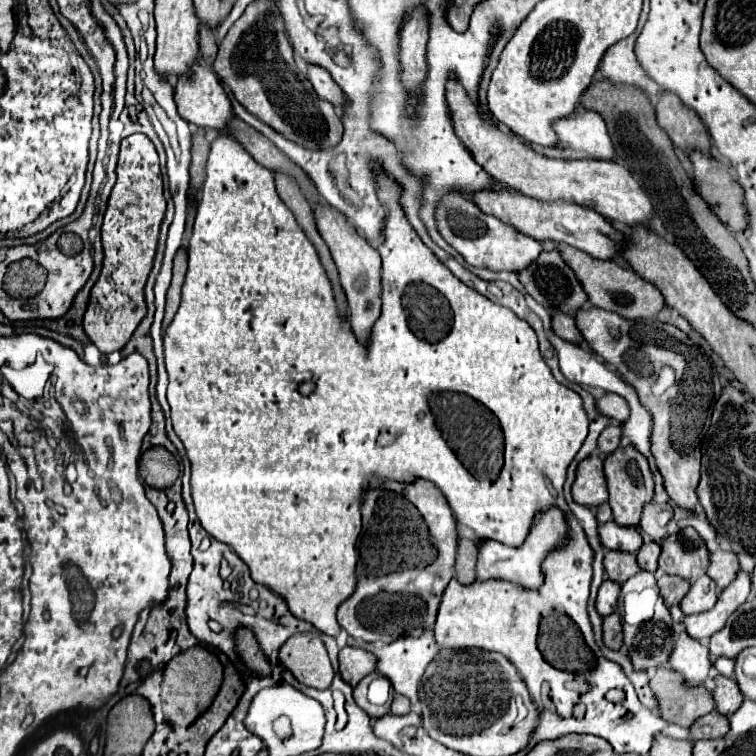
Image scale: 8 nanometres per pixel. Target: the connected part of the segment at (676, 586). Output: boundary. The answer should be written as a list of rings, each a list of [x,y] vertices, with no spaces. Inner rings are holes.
[[[662,574],[658,578],[658,588],[660,588],[660,594],[664,598],[664,604],[670,608],[674,604],[680,604],[680,600],[688,594],[690,582],[684,578],[678,578],[678,576]]]

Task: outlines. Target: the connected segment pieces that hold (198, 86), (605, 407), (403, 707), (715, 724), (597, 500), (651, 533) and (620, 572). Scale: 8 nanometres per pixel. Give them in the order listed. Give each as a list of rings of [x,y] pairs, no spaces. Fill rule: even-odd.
[[[202,62],[192,64],[192,74],[178,76],[178,82],[174,86],[174,100],[176,100],[178,114],[192,126],[228,132],[228,130],[224,130],[224,122],[228,122],[228,118],[234,118],[230,100],[222,88],[222,84],[218,82],[216,74],[210,68],[206,68]]]
[[[604,394],[604,396],[596,398],[596,410],[598,410],[598,414],[614,418],[620,424],[624,422],[624,418],[628,418],[628,404],[618,394]]]
[[[396,694],[392,700],[392,714],[408,714],[410,712],[410,700],[402,694]]]
[[[710,712],[704,718],[698,718],[692,728],[690,728],[690,736],[692,740],[702,740],[702,738],[722,738],[726,732],[730,730],[730,722],[724,714],[720,712]]]
[[[598,456],[586,458],[578,464],[576,480],[572,484],[572,498],[574,502],[596,508],[608,500],[608,490],[604,486],[604,468]]]
[[[652,502],[652,506],[644,508],[642,520],[640,520],[640,532],[656,542],[662,544],[668,536],[668,522],[672,520],[672,508],[666,502]]]
[[[608,550],[604,556],[604,570],[606,570],[606,580],[618,584],[624,584],[628,578],[640,572],[634,554],[616,554],[612,550]]]

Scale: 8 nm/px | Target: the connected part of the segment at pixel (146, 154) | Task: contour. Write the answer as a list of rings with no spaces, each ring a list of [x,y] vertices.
[[[132,134],[122,140],[116,174],[118,180],[110,194],[102,224],[104,266],[84,314],[84,330],[104,354],[120,351],[146,316],[144,284],[152,270],[160,224],[167,206],[158,154],[144,134]]]

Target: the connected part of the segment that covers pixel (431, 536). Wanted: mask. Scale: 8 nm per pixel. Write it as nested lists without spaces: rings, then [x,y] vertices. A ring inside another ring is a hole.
[[[384,482],[382,488],[368,490],[362,504],[362,534],[358,538],[358,586],[352,598],[340,604],[338,624],[344,626],[344,630],[352,638],[360,638],[364,642],[380,640],[384,644],[390,644],[402,636],[420,636],[436,620],[442,592],[454,576],[456,548],[456,518],[452,516],[446,498],[432,482]]]

